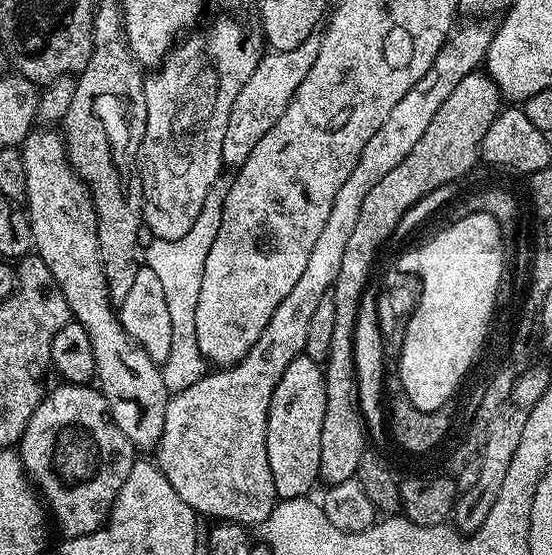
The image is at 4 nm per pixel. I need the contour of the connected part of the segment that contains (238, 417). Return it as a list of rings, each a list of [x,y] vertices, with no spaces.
[[[485,18],[470,19],[470,24],[465,24],[462,28],[460,25],[450,35],[447,43],[439,50],[435,62],[431,62],[431,70],[427,70],[427,74],[423,74],[423,78],[419,78],[419,82],[415,82],[415,86],[411,86],[411,90],[407,90],[407,94],[403,94],[403,98],[395,102],[391,114],[387,114],[387,122],[383,122],[383,126],[375,130],[371,142],[363,146],[363,154],[359,154],[359,162],[355,170],[351,170],[351,178],[347,178],[347,182],[339,186],[339,194],[335,194],[331,214],[327,214],[327,222],[323,222],[323,230],[319,230],[319,238],[315,238],[315,246],[307,258],[303,275],[299,282],[295,282],[291,294],[287,294],[287,298],[279,302],[275,314],[271,314],[271,322],[267,322],[255,346],[251,346],[251,350],[238,364],[206,371],[205,376],[195,382],[195,386],[187,386],[187,390],[170,395],[169,403],[165,405],[163,432],[155,449],[155,463],[167,482],[175,486],[175,494],[179,494],[179,498],[183,498],[183,502],[187,502],[187,506],[191,506],[202,517],[214,516],[212,519],[217,522],[260,526],[273,513],[278,499],[275,482],[271,478],[271,466],[267,466],[267,410],[271,404],[271,394],[275,386],[279,386],[283,370],[287,370],[295,357],[305,351],[307,326],[311,322],[315,306],[319,306],[319,302],[332,289],[335,274],[339,274],[339,262],[343,262],[343,246],[347,246],[347,238],[354,230],[363,198],[367,198],[371,186],[375,186],[375,182],[379,182],[379,178],[383,178],[387,170],[399,166],[399,162],[403,162],[403,158],[411,154],[411,146],[415,146],[415,142],[423,138],[431,118],[435,118],[439,106],[443,106],[451,90],[455,90],[455,86],[463,82],[466,74],[478,71],[484,65],[495,31],[494,25],[489,25],[487,21]]]

